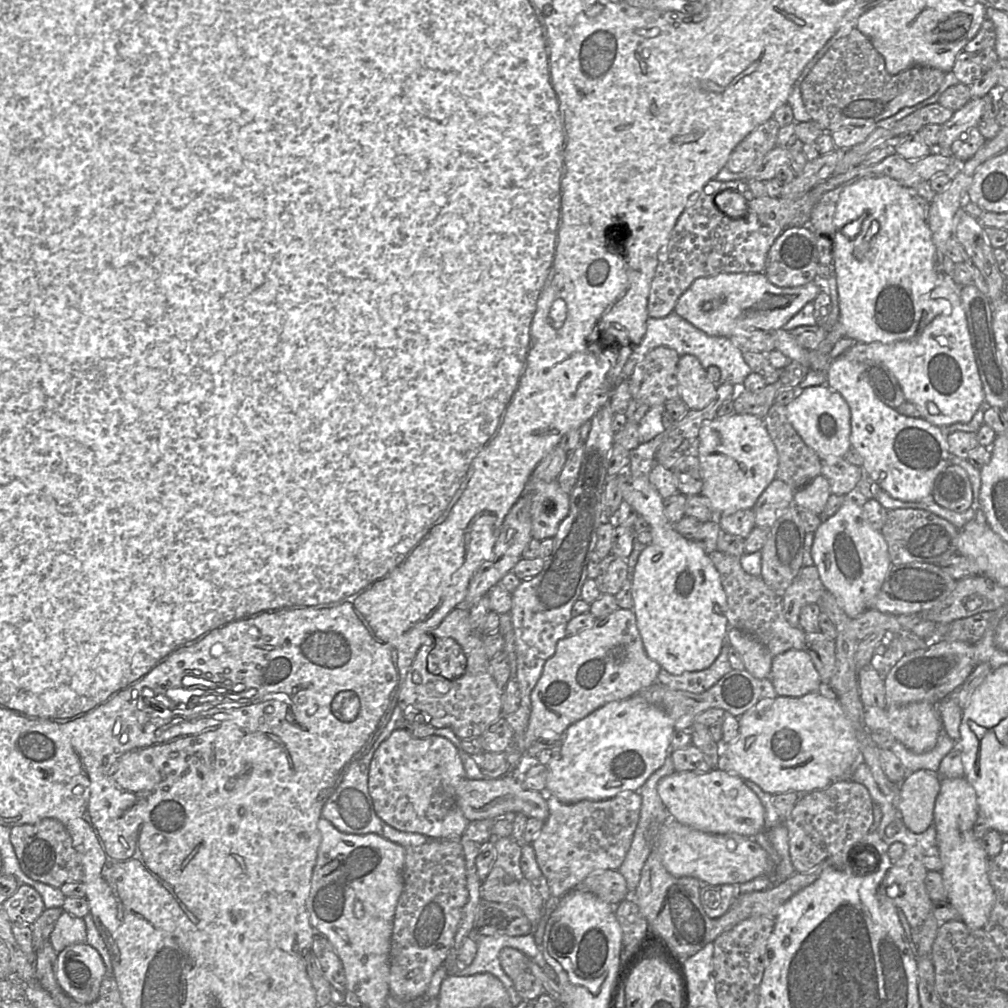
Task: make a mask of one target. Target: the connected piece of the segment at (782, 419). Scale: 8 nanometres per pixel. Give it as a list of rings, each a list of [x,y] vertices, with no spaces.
[[[772,404],[764,417],[764,423],[778,454],[777,479],[785,482],[793,490],[798,490],[821,474],[821,459],[804,443],[788,421],[786,406]]]

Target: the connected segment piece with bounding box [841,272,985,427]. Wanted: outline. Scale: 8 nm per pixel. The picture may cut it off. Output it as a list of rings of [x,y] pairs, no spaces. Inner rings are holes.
[[[942,273],[942,286],[935,291],[936,297],[943,297],[951,304],[949,315],[939,315],[924,329],[922,334],[914,339],[896,341],[892,343],[856,343],[841,356],[851,362],[873,360],[883,363],[897,379],[907,402],[916,406],[923,419],[938,427],[945,427],[955,423],[968,423],[985,400],[982,382],[979,376],[975,356],[973,353],[965,311],[962,307],[960,295],[946,285],[946,273]],[[933,402],[939,409],[938,414],[931,414],[927,404]]]

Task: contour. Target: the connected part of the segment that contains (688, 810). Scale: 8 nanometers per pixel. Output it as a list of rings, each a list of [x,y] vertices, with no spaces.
[[[719,768],[708,772],[675,771],[658,782],[657,791],[671,817],[695,830],[753,837],[763,829],[765,810],[759,798],[736,773]]]

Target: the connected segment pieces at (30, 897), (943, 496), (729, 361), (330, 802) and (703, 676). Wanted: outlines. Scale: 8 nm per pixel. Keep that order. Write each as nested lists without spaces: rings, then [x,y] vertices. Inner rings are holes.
[[[20,884],[16,892],[2,903],[1,908],[12,923],[27,925],[32,925],[45,909],[41,895],[26,884]]]
[[[950,464],[939,473],[934,481],[930,495],[939,506],[955,511],[964,512],[973,502],[973,491],[966,471]]]
[[[672,311],[663,318],[649,317],[647,319],[645,334],[623,366],[620,381],[627,380],[635,365],[641,361],[649,351],[658,346],[672,348],[679,356],[685,354],[694,355],[705,370],[709,366],[718,367],[720,370],[720,379],[718,383],[713,383],[715,384],[715,388],[724,383],[729,383],[734,385],[734,387],[739,387],[739,390],[742,387],[745,378],[752,372],[751,368],[744,361],[742,351],[731,342],[730,338],[707,335]]]
[[[396,705],[389,722],[376,741],[372,744],[371,748],[355,748],[354,752],[349,752],[350,760],[345,762],[337,773],[339,783],[321,810],[321,817],[330,821],[339,831],[351,834],[374,833],[382,835],[383,821],[376,814],[372,798],[368,791],[369,765],[379,744],[382,743],[394,730],[405,728],[407,722],[401,708]]]
[[[726,634],[723,639],[721,651],[710,667],[700,671],[684,672],[680,675],[671,674],[661,668],[657,675],[656,682],[674,690],[688,691],[697,694],[702,693],[711,688],[733,669],[728,660],[728,648],[729,644]]]

